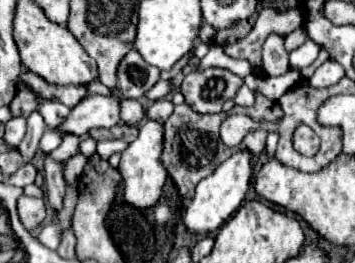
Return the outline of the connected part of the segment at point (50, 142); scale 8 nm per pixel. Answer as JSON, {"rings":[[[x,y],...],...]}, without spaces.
{"rings":[[[45,130],[43,138],[41,138],[41,150],[43,150],[45,154],[49,154],[49,152],[53,152],[55,148],[59,148],[59,144],[61,144],[61,136],[53,134],[53,130]]]}

